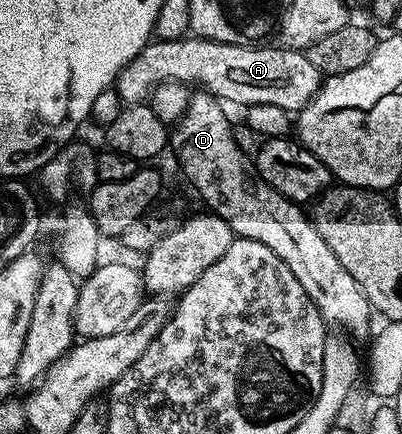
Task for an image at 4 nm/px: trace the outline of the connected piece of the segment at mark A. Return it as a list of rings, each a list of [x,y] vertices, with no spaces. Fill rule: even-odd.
[[[197,36],[164,40],[163,42],[151,40],[118,74],[116,89],[123,103],[142,104],[149,99],[150,93],[160,84],[185,82],[191,88],[214,95],[223,103],[235,102],[239,108],[252,104],[276,104],[276,108],[284,108],[291,112],[303,110],[312,95],[322,87],[323,74],[318,71],[316,64],[312,64],[309,53],[301,50],[283,50],[274,44],[266,45],[270,44],[251,44],[249,46],[224,44]]]

